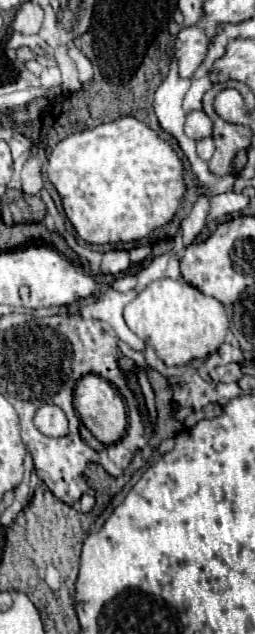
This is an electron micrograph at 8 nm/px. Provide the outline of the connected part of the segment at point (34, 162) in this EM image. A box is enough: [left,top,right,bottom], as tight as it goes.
[22,148,46,194]

